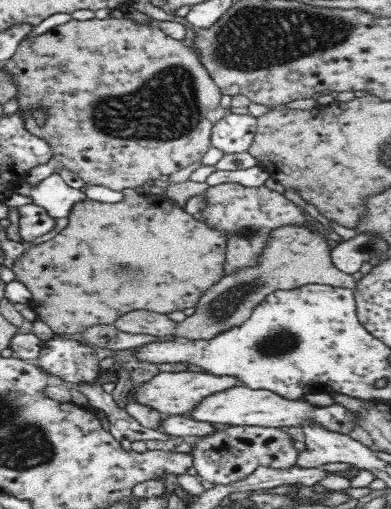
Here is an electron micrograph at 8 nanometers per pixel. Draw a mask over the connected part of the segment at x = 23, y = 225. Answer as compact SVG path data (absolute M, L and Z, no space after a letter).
M31 203L18 207L19 235L24 244L37 239L55 227L55 220L42 207Z

